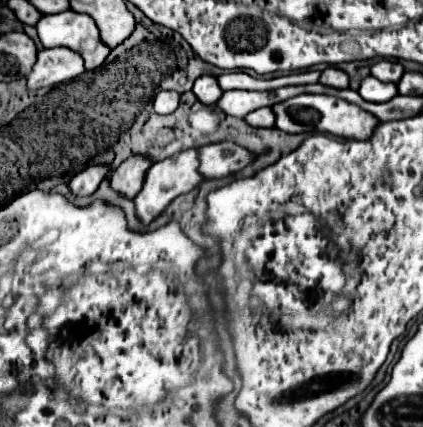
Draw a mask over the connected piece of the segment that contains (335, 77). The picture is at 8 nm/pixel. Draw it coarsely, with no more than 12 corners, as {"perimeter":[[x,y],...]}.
{"perimeter":[[326,68],[320,82],[332,88],[346,88],[348,74],[338,68]]}

